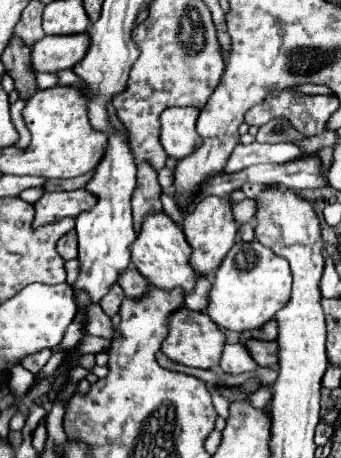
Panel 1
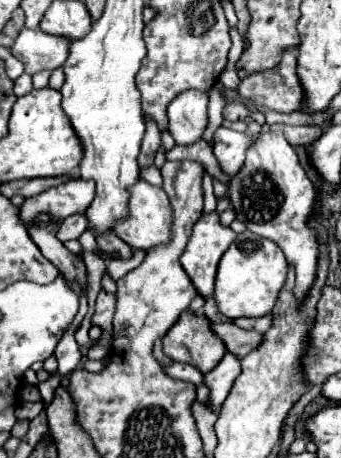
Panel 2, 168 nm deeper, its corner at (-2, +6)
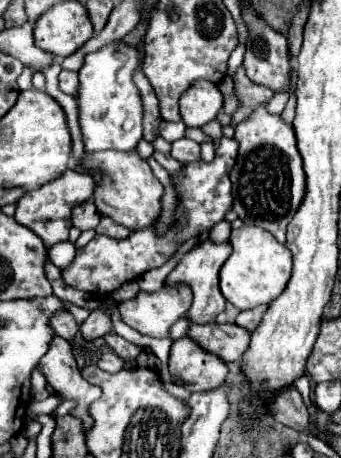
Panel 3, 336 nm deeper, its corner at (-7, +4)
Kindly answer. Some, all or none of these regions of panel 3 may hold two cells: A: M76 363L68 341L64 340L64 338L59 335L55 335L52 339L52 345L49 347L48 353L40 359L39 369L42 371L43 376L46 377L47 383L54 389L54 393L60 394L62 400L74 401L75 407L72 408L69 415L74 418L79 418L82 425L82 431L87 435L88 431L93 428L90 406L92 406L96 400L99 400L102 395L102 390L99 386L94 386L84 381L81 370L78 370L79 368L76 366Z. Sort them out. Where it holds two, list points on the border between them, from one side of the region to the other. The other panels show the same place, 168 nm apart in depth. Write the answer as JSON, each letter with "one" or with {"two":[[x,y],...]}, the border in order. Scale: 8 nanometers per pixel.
{"A":"one"}

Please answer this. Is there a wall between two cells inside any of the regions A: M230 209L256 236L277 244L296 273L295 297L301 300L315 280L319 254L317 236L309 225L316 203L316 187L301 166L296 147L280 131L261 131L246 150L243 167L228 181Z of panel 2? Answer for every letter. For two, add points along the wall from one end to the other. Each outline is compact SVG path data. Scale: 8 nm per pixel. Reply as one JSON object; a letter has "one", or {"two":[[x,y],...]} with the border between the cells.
{"A":"one"}

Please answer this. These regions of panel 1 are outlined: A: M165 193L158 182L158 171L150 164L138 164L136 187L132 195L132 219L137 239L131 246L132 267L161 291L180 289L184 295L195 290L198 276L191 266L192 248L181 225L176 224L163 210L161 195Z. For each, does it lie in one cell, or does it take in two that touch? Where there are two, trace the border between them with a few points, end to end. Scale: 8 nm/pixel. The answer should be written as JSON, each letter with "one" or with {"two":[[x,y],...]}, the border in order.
{"A":{"two":[[161,211],[149,213],[142,220],[138,235]]}}

